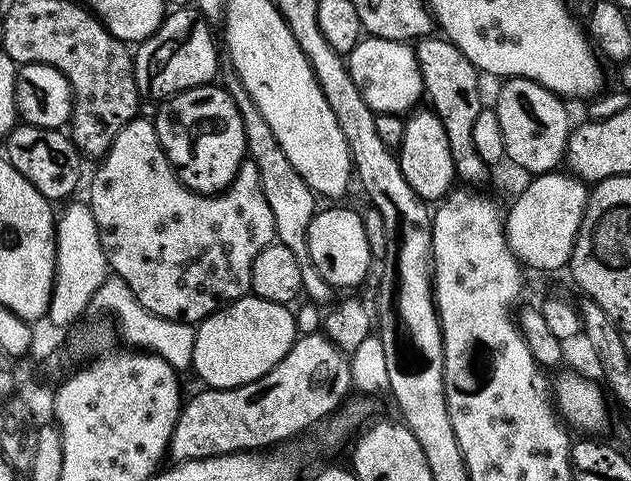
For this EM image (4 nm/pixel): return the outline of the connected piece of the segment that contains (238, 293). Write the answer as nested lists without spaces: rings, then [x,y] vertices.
[[[135,118],[116,134],[116,138],[110,143],[110,149],[106,155],[101,157],[98,169],[94,172],[94,177],[90,180],[90,197],[88,203],[90,213],[98,227],[102,249],[106,255],[106,263],[112,269],[112,272],[118,275],[131,287],[132,294],[139,300],[142,307],[146,307],[153,315],[160,318],[170,319],[172,322],[197,325],[199,322],[208,319],[210,315],[230,305],[235,300],[242,298],[250,292],[250,279],[252,278],[252,262],[264,246],[275,243],[274,223],[272,222],[272,209],[268,207],[268,198],[264,198],[264,190],[260,186],[260,170],[256,162],[248,158],[243,160],[238,168],[236,178],[223,192],[217,194],[207,194],[204,192],[194,192],[178,177],[174,167],[168,162],[166,152],[160,146],[156,138],[156,130],[149,119]]]

